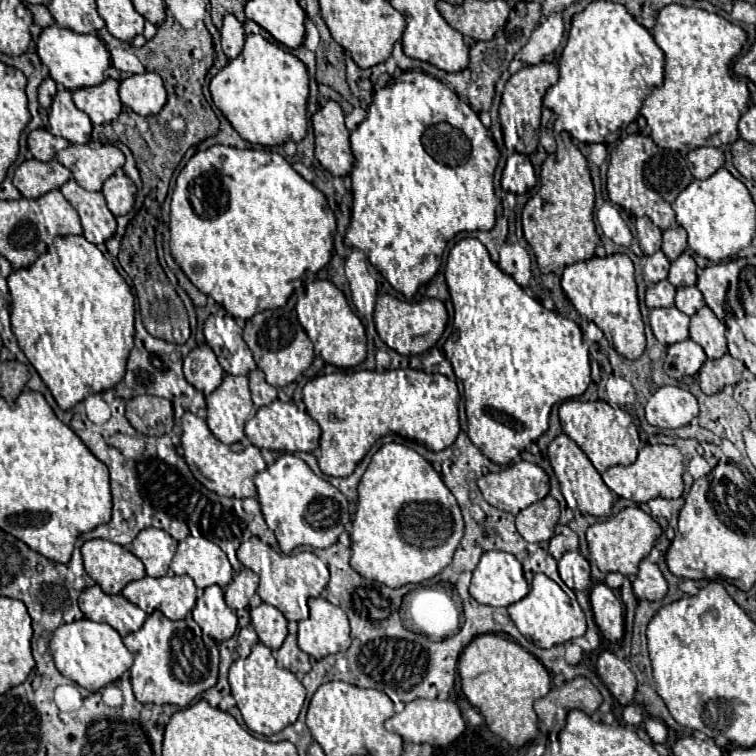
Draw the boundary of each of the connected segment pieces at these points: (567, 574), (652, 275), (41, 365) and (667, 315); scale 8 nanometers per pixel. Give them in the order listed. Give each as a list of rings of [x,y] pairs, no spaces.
[[[565,552],[559,560],[559,576],[571,590],[587,590],[591,584],[590,564],[579,552]]]
[[[657,250],[653,256],[647,256],[643,266],[643,280],[647,284],[657,284],[665,280],[667,272],[669,272],[669,260],[661,250]]]
[[[57,236],[53,246],[29,268],[13,270],[7,284],[11,294],[11,330],[61,410],[73,408],[89,394],[113,388],[123,378],[125,362],[133,348],[135,300],[129,284],[95,244],[83,236]]]
[[[675,306],[653,308],[649,314],[649,324],[655,338],[665,346],[689,338],[689,316]]]

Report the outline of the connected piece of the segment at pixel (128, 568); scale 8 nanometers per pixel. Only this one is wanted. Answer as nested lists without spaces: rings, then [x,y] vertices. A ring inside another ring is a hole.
[[[89,540],[81,546],[85,572],[105,590],[119,594],[125,584],[145,578],[143,562],[119,544],[109,540]]]

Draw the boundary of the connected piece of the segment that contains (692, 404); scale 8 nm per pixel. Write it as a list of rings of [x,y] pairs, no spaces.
[[[661,386],[647,400],[645,414],[655,428],[681,428],[699,414],[699,406],[691,392],[679,386]]]

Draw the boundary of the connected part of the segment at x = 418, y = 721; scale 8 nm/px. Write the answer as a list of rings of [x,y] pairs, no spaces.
[[[415,699],[405,704],[405,710],[391,718],[391,728],[405,742],[427,742],[431,746],[449,746],[465,732],[465,720],[461,718],[461,710],[455,702],[435,699]]]

